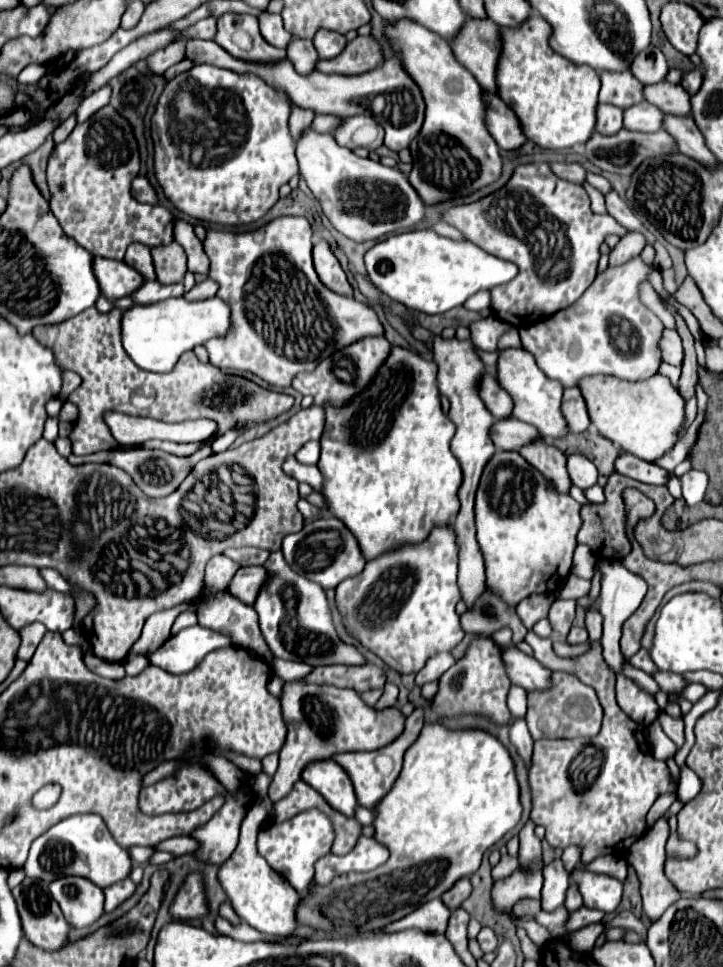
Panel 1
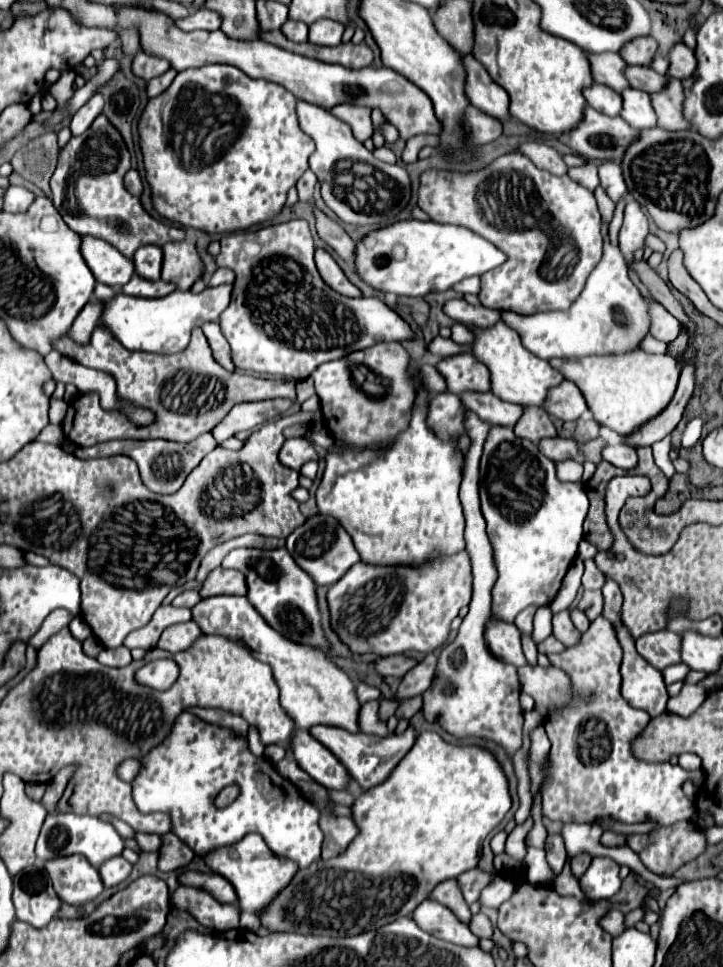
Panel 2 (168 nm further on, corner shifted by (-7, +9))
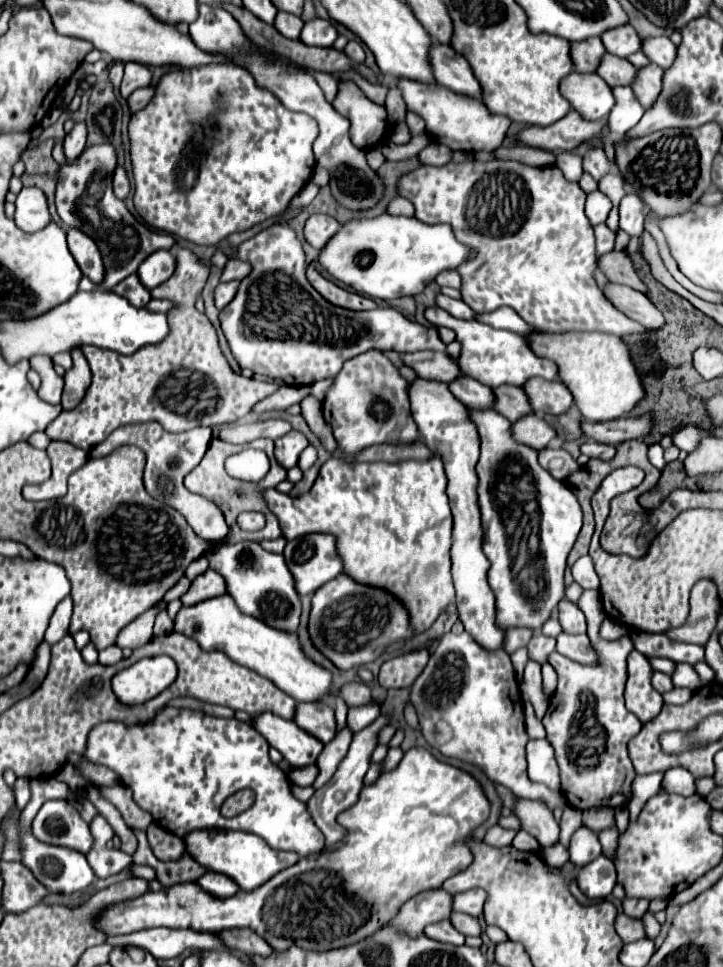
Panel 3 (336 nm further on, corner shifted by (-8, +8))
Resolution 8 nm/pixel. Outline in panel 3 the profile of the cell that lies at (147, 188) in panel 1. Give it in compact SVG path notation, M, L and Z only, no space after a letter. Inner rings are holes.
M118 166L116 172L114 172L114 194L124 200L128 196L128 192L130 192L128 174L126 174L126 170L122 166Z

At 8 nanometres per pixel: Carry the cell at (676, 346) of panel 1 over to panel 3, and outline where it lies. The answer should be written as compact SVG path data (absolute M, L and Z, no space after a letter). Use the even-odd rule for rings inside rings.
M610 284L610 288L606 288L606 296L620 312L640 322L648 330L660 330L666 324L662 312L642 292L634 292L628 286Z

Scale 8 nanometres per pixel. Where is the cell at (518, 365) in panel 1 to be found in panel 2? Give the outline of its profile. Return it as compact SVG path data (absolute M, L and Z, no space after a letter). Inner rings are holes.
M497 321L495 327L487 327L485 331L477 329L477 327L469 327L475 335L473 343L471 343L471 353L475 355L477 361L485 363L491 375L491 391L509 403L517 403L517 405L537 405L543 407L545 395L549 387L555 387L563 381L563 375L553 369L547 361L537 359L537 355L529 353L523 345L519 335L507 327L503 321Z

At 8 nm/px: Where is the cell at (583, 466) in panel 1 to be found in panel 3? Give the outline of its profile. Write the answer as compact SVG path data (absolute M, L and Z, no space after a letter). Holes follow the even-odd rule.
M540 416L522 418L512 426L514 426L514 436L518 436L518 440L530 444L536 450L544 450L548 442L556 438L556 432Z

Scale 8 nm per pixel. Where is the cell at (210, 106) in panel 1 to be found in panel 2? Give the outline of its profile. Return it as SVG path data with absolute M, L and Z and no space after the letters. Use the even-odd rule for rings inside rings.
M203 65L199 69L187 69L187 71L177 73L177 77L173 79L173 83L169 85L167 91L163 91L155 99L149 99L149 103L147 103L138 122L139 145L141 145L141 153L143 153L145 179L151 187L153 209L161 217L165 217L181 227L193 227L193 229L199 229L205 233L233 233L233 231L249 229L253 225L259 225L263 221L273 219L283 209L285 199L287 199L287 191L309 169L307 161L309 161L309 155L315 151L313 139L309 135L305 135L299 127L295 103L297 103L297 97L293 93L289 93L285 87L271 83L271 81L265 81L265 79L251 79L241 69L237 69L233 65Z

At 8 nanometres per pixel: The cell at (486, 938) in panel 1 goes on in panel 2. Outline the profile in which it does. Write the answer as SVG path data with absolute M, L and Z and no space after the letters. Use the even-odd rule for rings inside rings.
M477 913L477 915L471 917L469 929L471 929L473 935L477 935L479 939L481 939L481 937L491 937L491 935L493 935L493 927L491 927L489 919L487 919L483 913Z

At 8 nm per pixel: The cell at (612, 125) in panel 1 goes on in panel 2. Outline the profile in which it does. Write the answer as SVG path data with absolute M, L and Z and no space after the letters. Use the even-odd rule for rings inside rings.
M593 83L593 87L585 89L585 101L595 111L601 111L601 113L611 115L611 117L619 115L621 113L621 105L623 105L623 99L621 99L619 93L615 93L611 87L597 85L597 83Z

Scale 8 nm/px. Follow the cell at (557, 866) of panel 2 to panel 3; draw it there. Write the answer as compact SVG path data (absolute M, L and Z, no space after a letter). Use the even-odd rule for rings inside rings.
M520 800L516 806L516 816L522 820L522 830L530 828L530 834L542 848L558 844L560 826L544 804L538 804L536 800Z

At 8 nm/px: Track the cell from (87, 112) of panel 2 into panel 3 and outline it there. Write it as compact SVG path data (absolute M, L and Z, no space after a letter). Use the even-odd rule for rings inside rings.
M76 122L74 128L66 134L66 138L64 138L64 154L66 154L68 160L76 158L84 150L86 134L88 134L86 122Z

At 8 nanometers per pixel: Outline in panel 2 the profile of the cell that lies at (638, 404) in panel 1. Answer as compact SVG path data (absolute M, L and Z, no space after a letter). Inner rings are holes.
M643 349L621 355L589 355L585 359L551 359L549 363L559 369L565 379L581 387L595 421L619 435L639 429L645 421L661 413L671 401L681 373L677 359L669 355L651 355Z

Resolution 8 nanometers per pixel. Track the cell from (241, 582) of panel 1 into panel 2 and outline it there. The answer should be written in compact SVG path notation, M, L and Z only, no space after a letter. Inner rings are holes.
M213 569L207 579L203 581L199 595L205 597L213 597L213 595L245 595L245 577L239 571L231 571L231 569Z

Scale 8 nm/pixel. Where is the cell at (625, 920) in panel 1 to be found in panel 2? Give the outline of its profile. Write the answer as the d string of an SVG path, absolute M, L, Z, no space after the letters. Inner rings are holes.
M565 863L565 871L553 879L553 889L555 889L559 895L573 895L573 897L579 897L579 899L583 897L581 887L579 887L579 881L571 875L569 863Z

